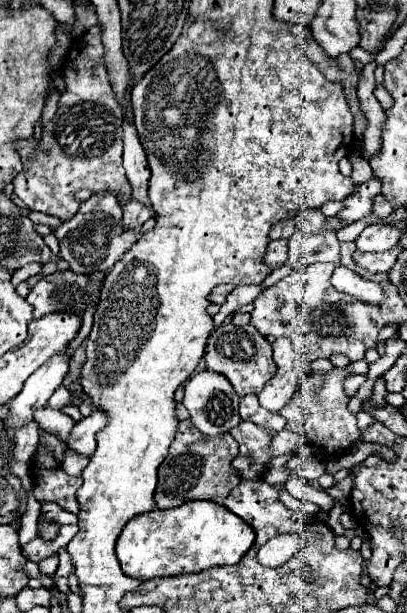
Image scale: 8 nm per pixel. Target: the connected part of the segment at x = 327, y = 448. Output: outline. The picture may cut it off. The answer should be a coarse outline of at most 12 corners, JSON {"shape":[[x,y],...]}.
{"shape":[[309,371],[279,411],[325,457],[361,443],[343,381]]}

